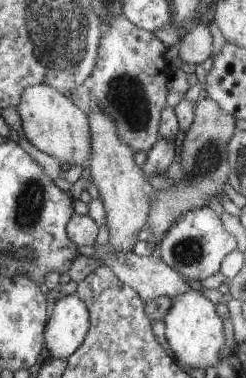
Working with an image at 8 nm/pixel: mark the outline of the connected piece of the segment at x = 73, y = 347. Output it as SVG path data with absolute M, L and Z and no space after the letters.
M75 293L59 299L43 331L44 357L70 357L84 341L89 325L88 308Z

